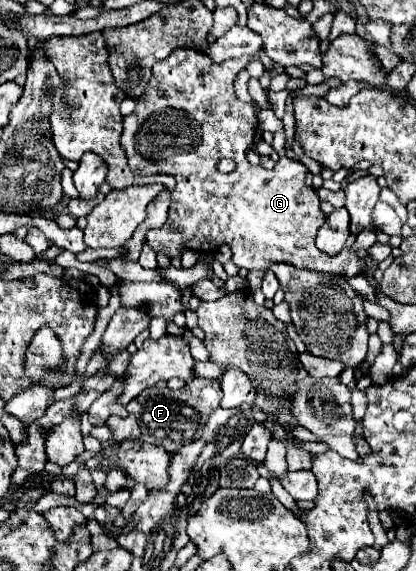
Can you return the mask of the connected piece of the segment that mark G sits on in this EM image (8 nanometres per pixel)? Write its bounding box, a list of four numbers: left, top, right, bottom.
[120,47,368,277]

